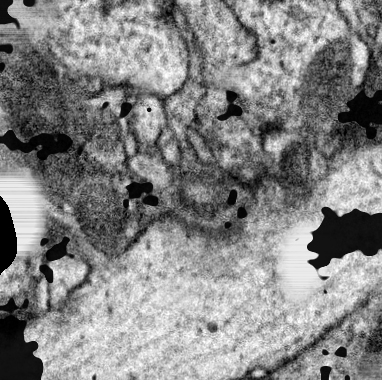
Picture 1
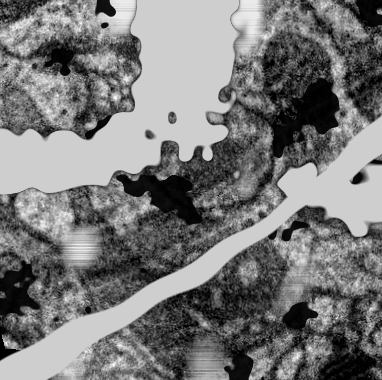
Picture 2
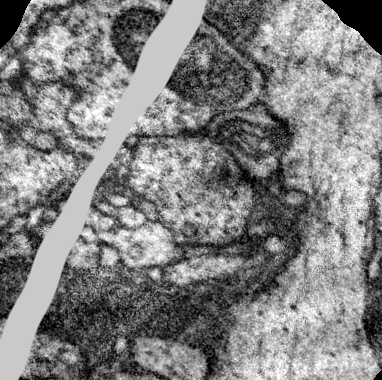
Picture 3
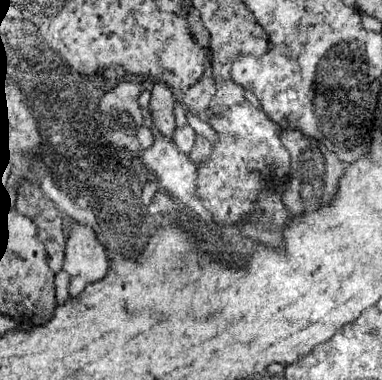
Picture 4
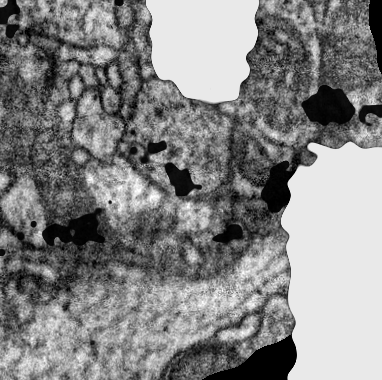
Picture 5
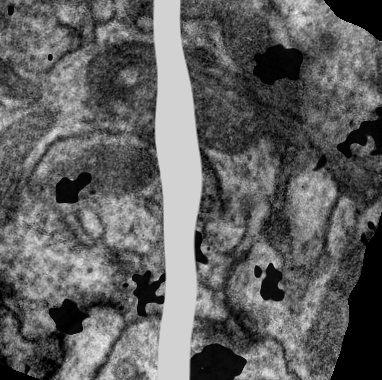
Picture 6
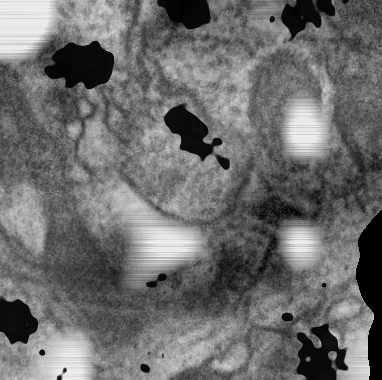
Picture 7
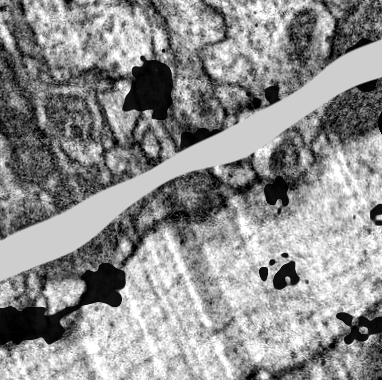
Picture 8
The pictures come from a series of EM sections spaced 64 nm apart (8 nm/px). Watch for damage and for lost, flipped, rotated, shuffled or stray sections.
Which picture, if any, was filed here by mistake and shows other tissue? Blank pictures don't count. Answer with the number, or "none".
none

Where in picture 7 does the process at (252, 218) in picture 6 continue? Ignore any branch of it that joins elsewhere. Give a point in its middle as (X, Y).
(79, 174)

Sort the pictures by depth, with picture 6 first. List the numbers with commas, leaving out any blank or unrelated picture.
6, 2, 7, 5, 3, 4, 1, 8

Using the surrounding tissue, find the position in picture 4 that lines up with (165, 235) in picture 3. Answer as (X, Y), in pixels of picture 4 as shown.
(186, 167)

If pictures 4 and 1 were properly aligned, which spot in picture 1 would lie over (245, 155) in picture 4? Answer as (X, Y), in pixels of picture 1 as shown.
(229, 160)

